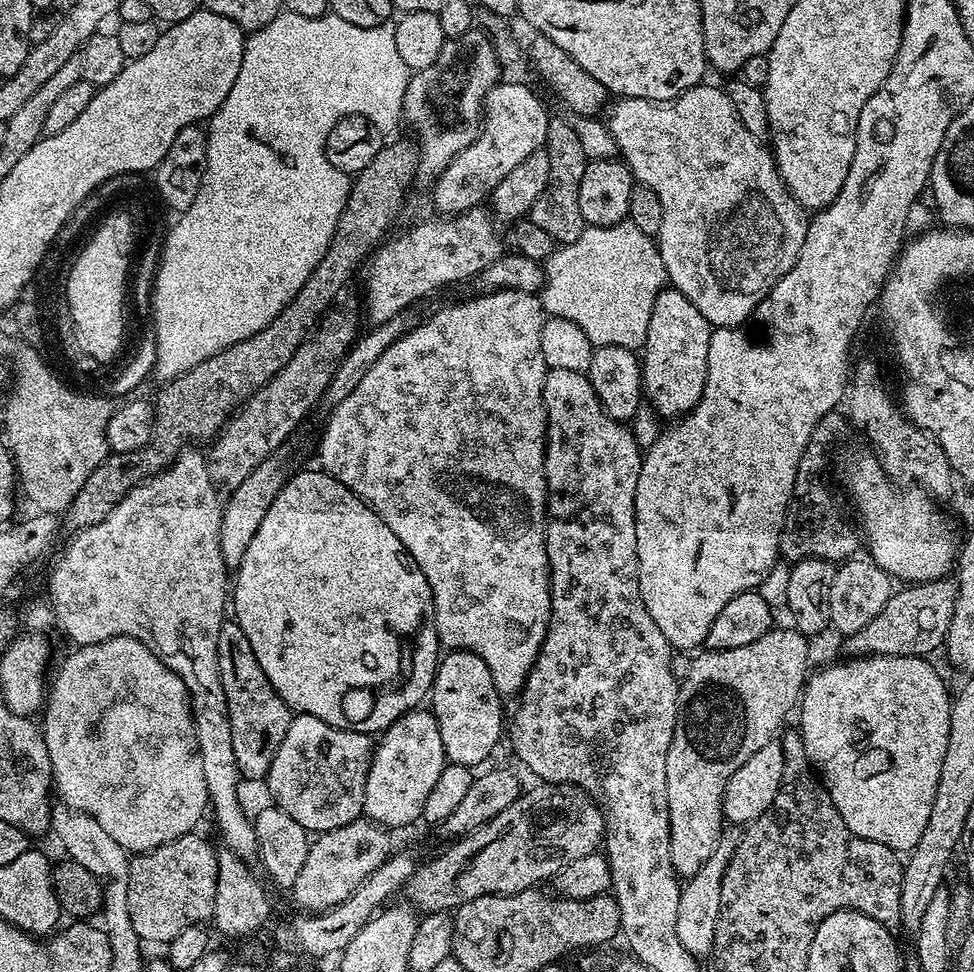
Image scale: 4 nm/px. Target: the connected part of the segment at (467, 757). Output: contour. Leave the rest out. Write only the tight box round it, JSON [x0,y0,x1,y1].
[430,650,506,770]

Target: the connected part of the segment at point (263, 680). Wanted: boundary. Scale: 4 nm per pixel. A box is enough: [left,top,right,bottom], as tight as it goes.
[218,618,294,781]

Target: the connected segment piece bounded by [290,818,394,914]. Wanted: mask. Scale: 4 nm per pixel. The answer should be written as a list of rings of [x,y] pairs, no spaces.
[[[367,818],[350,822],[346,826],[338,826],[338,830],[321,832],[308,845],[306,862],[298,878],[294,878],[294,886],[290,896],[294,903],[305,913],[325,912],[328,908],[338,906],[366,882],[366,878],[394,851],[389,829],[373,824]]]

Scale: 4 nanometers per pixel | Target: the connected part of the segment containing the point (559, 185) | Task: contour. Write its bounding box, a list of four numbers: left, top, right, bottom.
[530,127,588,246]

